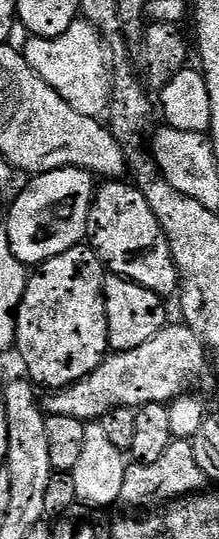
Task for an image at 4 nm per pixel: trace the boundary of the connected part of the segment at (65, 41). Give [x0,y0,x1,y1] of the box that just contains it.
[23,20,111,119]

